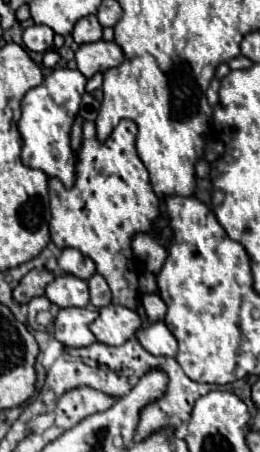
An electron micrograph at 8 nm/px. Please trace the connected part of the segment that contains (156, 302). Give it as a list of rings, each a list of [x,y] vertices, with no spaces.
[[[145,294],[141,298],[141,304],[143,304],[145,312],[151,312],[151,316],[149,316],[151,322],[163,320],[163,316],[165,316],[165,302],[163,302],[163,298],[159,294]]]

